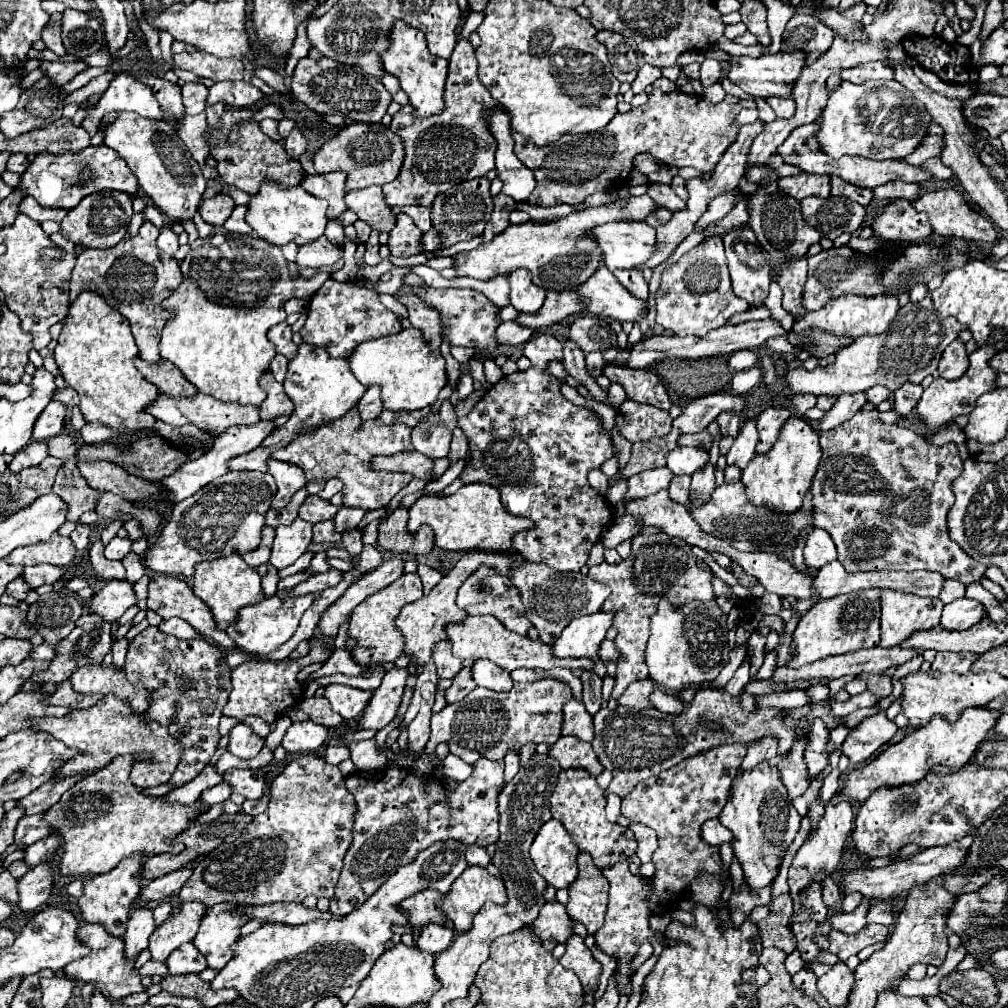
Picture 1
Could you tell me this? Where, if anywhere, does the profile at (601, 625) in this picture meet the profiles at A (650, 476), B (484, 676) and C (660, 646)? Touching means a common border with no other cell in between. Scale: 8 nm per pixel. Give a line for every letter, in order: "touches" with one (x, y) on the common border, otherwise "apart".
A: apart
B: apart
C: apart

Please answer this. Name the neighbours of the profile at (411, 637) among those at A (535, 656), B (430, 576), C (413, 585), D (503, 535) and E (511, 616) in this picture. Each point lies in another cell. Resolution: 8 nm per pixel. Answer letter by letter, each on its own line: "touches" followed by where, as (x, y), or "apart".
A: touches (453, 622)
B: touches (435, 585)
C: touches (398, 616)
D: touches (489, 551)
E: touches (466, 578)

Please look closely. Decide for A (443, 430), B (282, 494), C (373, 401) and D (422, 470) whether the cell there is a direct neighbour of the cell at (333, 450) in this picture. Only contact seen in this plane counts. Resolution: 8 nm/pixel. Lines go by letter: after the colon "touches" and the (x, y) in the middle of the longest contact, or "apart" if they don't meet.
A: touches (411, 440)
B: touches (292, 464)
C: touches (361, 417)
D: touches (390, 470)

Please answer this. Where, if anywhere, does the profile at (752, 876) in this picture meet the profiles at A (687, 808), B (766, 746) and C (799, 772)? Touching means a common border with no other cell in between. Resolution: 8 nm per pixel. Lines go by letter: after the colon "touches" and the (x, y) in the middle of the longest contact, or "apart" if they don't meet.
A: touches (731, 784)
B: touches (753, 767)
C: touches (783, 784)

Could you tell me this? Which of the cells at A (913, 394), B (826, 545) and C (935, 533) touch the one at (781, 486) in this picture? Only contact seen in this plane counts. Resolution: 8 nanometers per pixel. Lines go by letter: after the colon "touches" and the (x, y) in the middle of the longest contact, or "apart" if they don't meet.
A: apart
B: apart
C: touches (818, 462)

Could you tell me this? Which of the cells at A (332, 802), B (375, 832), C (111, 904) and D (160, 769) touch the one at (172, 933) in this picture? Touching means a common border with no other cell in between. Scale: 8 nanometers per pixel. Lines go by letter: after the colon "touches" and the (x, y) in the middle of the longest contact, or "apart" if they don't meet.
A: touches (195, 901)
B: apart
C: apart
D: apart

